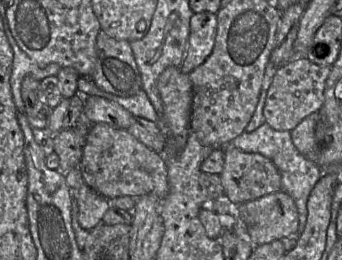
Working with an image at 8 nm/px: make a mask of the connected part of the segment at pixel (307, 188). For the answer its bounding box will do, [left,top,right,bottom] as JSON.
[229,122,324,236]

